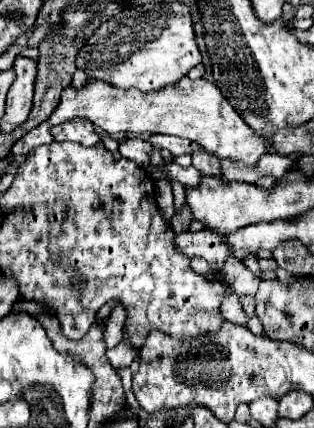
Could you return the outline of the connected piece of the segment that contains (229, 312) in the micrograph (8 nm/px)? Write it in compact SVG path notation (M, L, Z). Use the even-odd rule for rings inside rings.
M224 284L226 290L228 290L228 298L224 300L224 306L222 306L222 316L234 324L248 324L248 318L244 318L242 310L240 310L240 302L238 302L238 296L230 290L228 284Z

